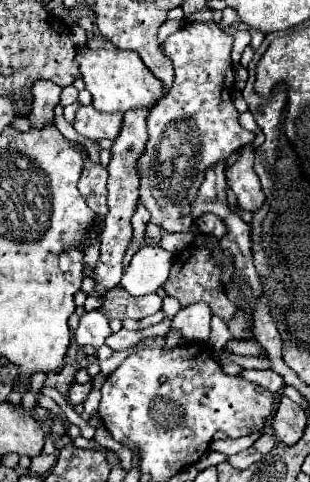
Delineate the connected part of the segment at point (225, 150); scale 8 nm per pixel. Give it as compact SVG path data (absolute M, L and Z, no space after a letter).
M191 22L171 34L163 46L175 68L171 90L151 108L147 116L149 140L139 158L139 202L149 210L151 222L167 232L191 232L195 240L203 240L213 262L219 268L233 266L233 254L221 248L221 240L193 230L191 202L199 194L207 168L227 162L227 158L255 134L239 124L239 112L231 100L233 36L223 32L215 22Z

